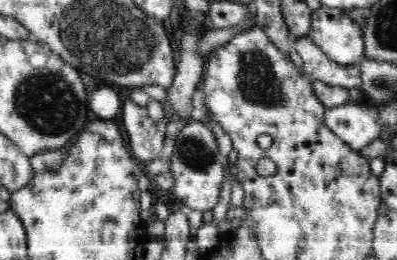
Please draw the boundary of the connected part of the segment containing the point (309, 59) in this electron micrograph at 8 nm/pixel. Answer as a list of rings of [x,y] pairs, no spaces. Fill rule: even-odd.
[[[308,36],[294,40],[296,51],[304,61],[302,71],[307,77],[328,86],[342,88],[360,88],[362,84],[359,63],[354,65],[338,65],[326,57],[319,46],[316,46]]]

